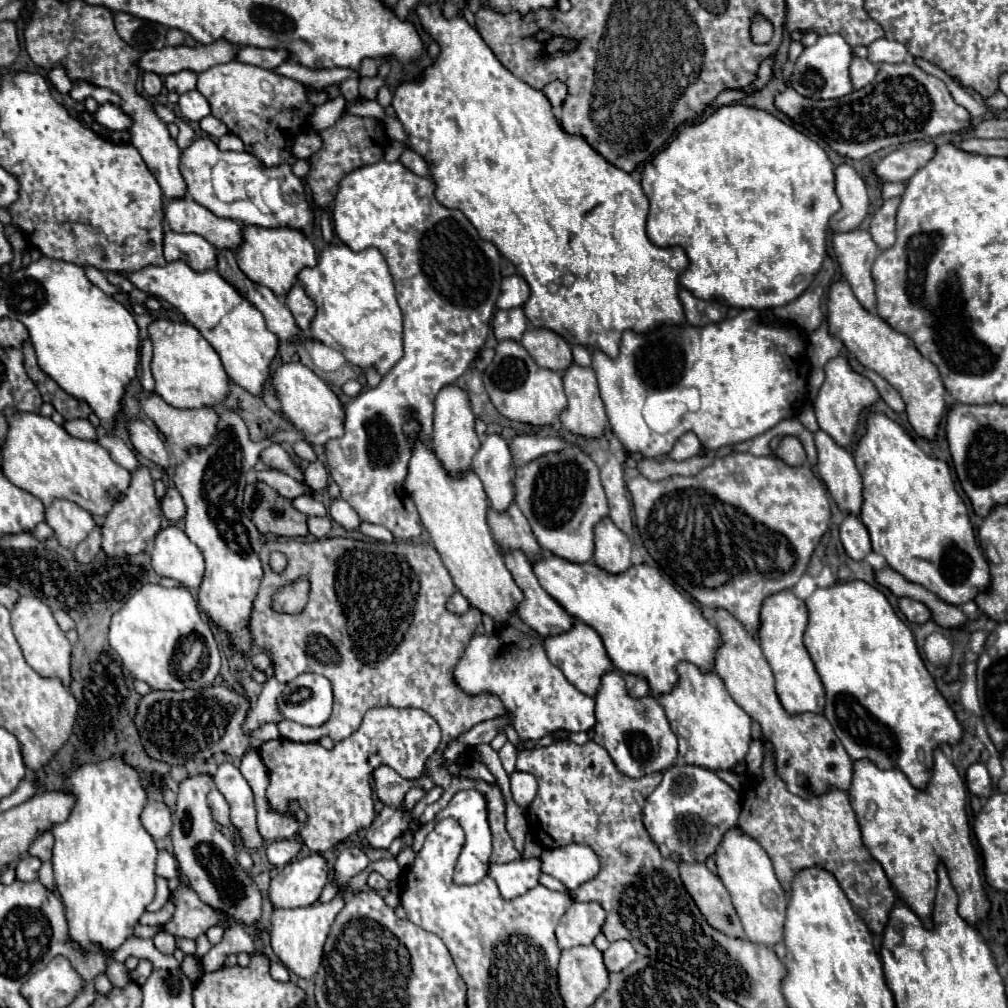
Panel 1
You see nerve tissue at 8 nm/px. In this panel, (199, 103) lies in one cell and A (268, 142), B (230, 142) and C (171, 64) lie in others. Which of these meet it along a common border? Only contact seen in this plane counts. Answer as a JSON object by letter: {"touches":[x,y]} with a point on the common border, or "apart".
{"A":{"touches":[205,98]},"B":"apart","C":"apart"}

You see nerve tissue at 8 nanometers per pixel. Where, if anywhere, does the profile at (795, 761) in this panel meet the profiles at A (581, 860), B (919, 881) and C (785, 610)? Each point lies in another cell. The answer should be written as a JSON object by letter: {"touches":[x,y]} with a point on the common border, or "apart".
{"A":"apart","B":{"touches":[852,776]},"C":{"touches":[776,690]}}

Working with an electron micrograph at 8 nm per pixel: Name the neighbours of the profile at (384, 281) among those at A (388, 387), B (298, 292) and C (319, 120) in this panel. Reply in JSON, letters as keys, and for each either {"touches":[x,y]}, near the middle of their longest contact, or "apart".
{"A":{"touches":[395,296]},"B":{"touches":[314,303]},"C":"apart"}

